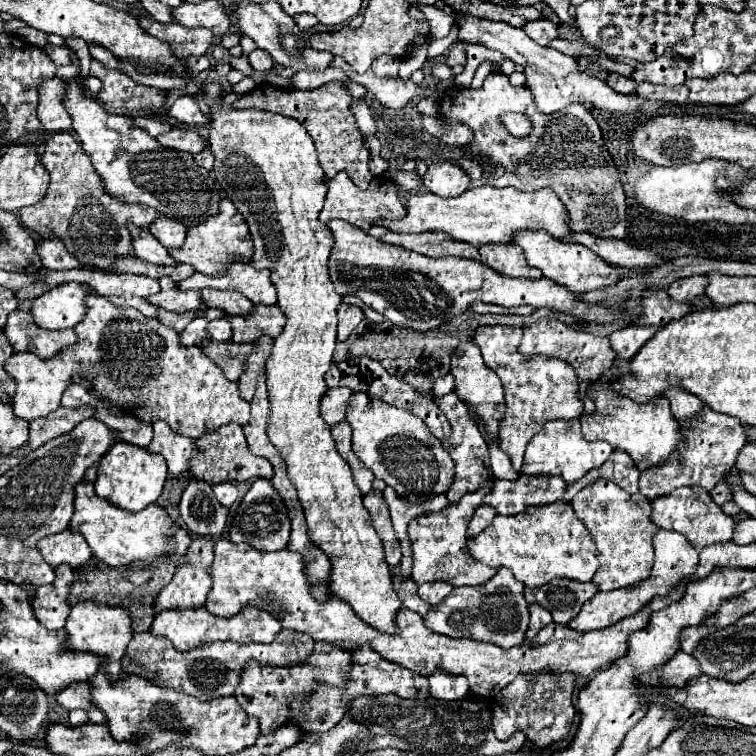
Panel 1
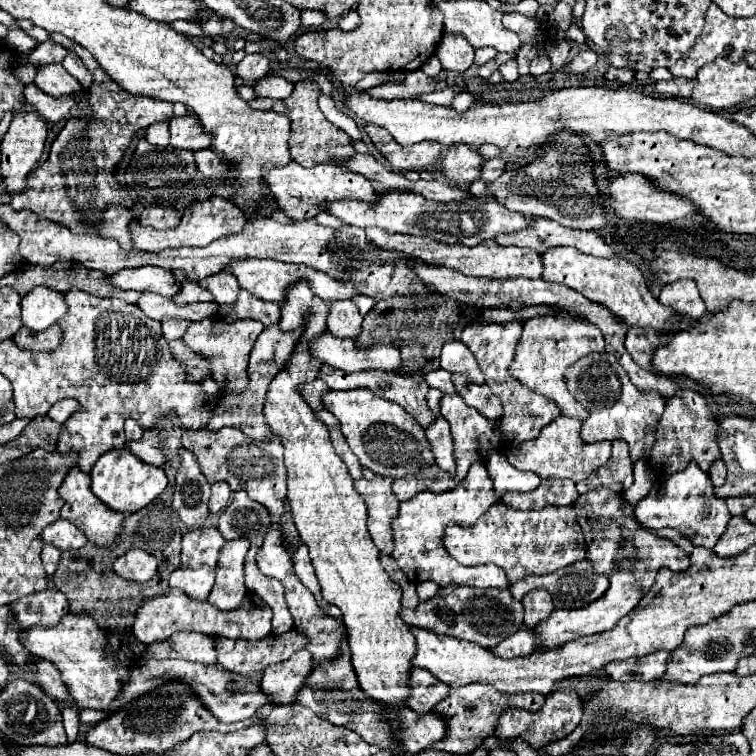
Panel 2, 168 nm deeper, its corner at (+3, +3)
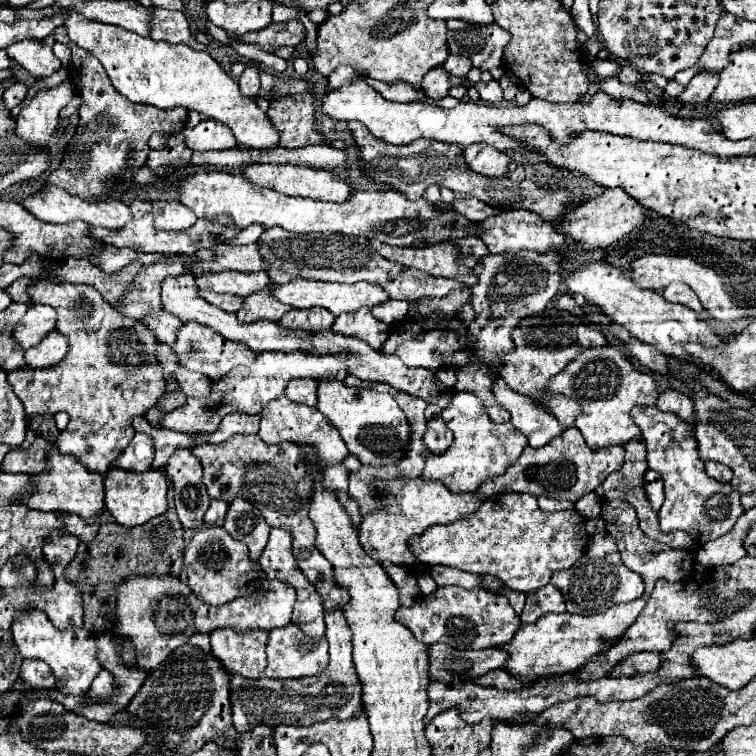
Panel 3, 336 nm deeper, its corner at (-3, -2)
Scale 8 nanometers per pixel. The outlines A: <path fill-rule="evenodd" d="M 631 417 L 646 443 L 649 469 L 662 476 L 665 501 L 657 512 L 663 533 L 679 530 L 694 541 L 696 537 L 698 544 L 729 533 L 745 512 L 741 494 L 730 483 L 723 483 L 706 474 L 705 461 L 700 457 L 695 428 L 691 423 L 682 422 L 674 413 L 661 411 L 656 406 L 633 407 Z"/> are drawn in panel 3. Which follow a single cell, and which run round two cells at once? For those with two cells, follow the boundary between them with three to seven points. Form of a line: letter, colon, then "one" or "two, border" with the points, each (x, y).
A: one

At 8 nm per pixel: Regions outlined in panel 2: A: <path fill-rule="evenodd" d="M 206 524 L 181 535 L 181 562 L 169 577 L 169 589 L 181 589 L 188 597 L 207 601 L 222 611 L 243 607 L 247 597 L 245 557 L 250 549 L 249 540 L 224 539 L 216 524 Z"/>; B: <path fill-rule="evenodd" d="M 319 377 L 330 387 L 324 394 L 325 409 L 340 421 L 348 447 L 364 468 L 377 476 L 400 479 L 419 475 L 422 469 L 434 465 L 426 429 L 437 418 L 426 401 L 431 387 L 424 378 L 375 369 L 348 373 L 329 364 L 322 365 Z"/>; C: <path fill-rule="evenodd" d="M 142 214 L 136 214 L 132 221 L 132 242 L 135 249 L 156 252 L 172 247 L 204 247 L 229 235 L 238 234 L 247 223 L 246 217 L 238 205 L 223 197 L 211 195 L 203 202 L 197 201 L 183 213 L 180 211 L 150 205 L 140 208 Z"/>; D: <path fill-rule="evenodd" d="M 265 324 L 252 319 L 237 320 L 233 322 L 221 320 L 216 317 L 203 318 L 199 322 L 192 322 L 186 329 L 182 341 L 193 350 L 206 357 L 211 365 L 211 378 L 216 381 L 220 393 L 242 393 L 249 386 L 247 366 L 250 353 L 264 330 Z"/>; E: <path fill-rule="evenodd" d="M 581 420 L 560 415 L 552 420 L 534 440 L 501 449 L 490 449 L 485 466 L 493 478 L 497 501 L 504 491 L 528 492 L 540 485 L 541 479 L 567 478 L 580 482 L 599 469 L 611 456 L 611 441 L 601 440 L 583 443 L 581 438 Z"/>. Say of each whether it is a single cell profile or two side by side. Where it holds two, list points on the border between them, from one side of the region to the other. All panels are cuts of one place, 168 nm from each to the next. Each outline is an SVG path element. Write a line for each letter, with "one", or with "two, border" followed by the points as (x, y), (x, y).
A: two, border (227, 540), (218, 552), (214, 569), (214, 581), (207, 600)
B: two, border (330, 389), (365, 386), (377, 395), (401, 405), (425, 429)
C: two, border (183, 213), (179, 223), (171, 229), (160, 230), (144, 227), (137, 223), (136, 218)
D: one
E: two, border (504, 450), (505, 457), (515, 467), (533, 471), (541, 478)

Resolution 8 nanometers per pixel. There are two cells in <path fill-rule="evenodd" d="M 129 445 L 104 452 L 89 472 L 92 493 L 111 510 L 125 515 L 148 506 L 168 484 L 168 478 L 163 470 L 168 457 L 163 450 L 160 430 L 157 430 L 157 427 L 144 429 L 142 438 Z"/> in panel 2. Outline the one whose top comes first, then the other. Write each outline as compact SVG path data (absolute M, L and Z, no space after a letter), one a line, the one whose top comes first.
M157 427L144 429L142 438L129 445L127 450L130 450L132 455L136 455L137 458L140 458L140 461L158 467L163 467L165 466L165 463L167 463L168 457L164 453L163 439L160 436L160 430L157 430Z
M127 447L114 448L104 452L95 462L95 466L92 467L89 474L91 476L92 493L111 510L125 515L133 514L144 506L148 506L165 490L168 484L168 478L163 467L140 461L140 458L132 455Z

